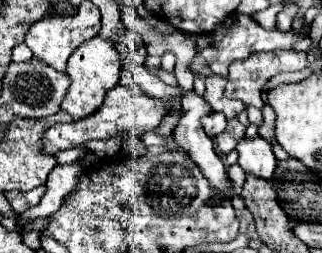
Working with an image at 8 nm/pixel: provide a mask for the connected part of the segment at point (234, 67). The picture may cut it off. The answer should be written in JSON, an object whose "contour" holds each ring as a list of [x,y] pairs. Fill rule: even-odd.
{"contour":[[[258,52],[262,56],[262,68],[254,72],[256,54],[243,60],[236,60],[228,68],[228,84],[224,88],[224,96],[238,98],[244,104],[252,104],[262,108],[262,86],[274,76],[274,52]]]}

